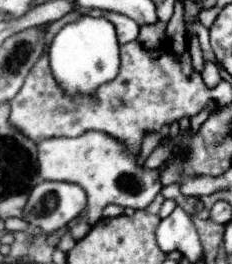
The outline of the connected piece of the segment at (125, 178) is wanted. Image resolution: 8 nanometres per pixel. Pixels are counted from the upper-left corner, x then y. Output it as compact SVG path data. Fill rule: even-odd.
M87 131L79 137L53 137L39 141L39 177L45 181L69 181L81 185L91 203L89 225L101 219L105 205L115 203L131 209L145 209L163 189L161 171L137 163L137 155L125 151L125 145L103 131Z

